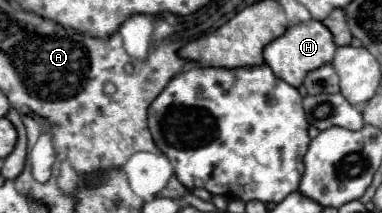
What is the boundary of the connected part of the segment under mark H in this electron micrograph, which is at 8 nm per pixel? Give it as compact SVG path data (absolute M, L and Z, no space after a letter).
M310 20L310 22L306 22L306 24L288 28L280 38L272 40L272 42L264 48L264 62L272 68L272 72L274 72L280 80L284 80L284 82L288 82L290 86L298 88L298 86L304 82L304 78L306 78L308 72L312 72L312 70L316 70L316 68L332 62L334 50L336 50L336 46L334 46L334 42L332 42L330 30L328 30L322 22Z

